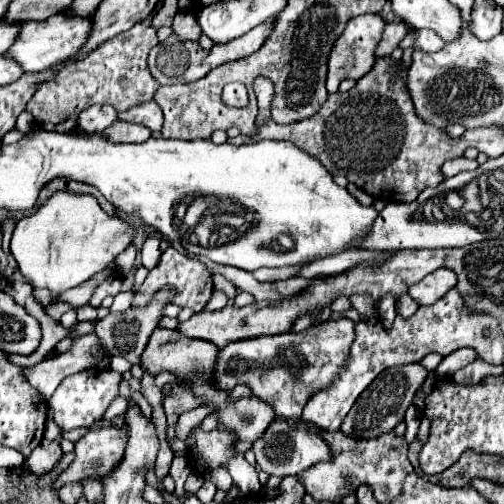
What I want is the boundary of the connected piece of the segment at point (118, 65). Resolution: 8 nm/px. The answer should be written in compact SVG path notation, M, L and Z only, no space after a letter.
M137 23L131 31L125 31L109 39L105 45L93 49L85 59L77 59L63 65L63 69L59 69L49 83L43 83L35 91L25 111L33 115L39 129L71 133L77 129L79 113L95 103L109 103L119 113L123 113L139 103L153 101L155 91L161 85L153 79L149 71L147 55L157 43L157 33L143 31L143 23Z

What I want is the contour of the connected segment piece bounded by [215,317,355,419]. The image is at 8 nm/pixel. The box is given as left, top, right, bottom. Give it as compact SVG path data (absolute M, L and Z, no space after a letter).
M341 317L341 319L329 319L319 325L311 325L309 329L301 333L281 333L271 337L255 337L255 339L243 339L241 343L229 343L219 351L217 359L217 371L215 371L215 385L219 389L233 389L235 385L247 385L251 395L261 399L263 403L269 403L273 411L279 417L285 419L299 419L305 403L319 391L329 387L333 381L337 381L339 369L345 367L345 359L349 355L349 347L355 339L355 321Z

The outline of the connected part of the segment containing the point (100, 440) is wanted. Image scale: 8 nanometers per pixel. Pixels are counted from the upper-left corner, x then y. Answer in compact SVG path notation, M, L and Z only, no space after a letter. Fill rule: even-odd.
M107 425L91 429L75 443L75 461L57 477L55 487L87 477L105 477L123 459L127 447L129 427Z

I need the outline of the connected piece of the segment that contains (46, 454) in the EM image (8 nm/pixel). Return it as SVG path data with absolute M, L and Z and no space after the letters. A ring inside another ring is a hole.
M43 439L33 451L31 455L25 459L25 467L29 467L29 471L33 471L33 475L45 475L45 471L51 471L53 465L61 459L63 451L59 447L59 441L49 441Z

